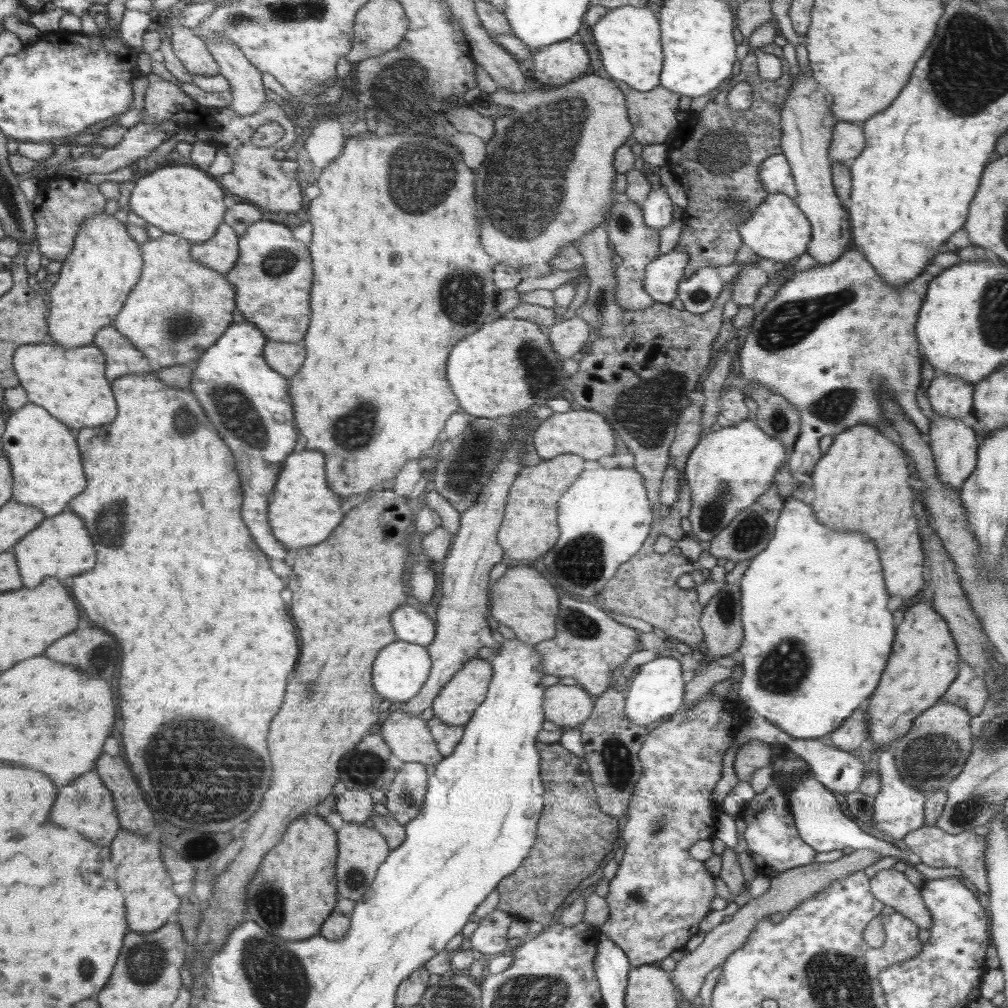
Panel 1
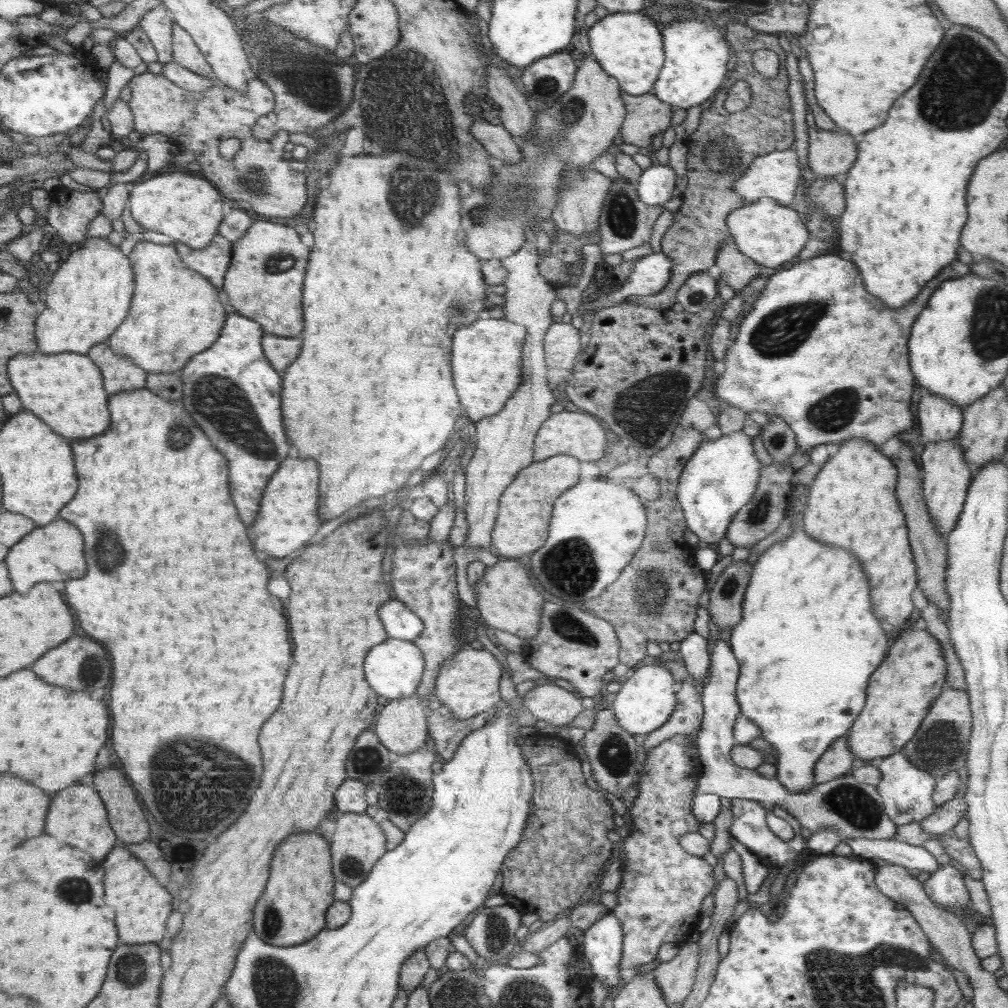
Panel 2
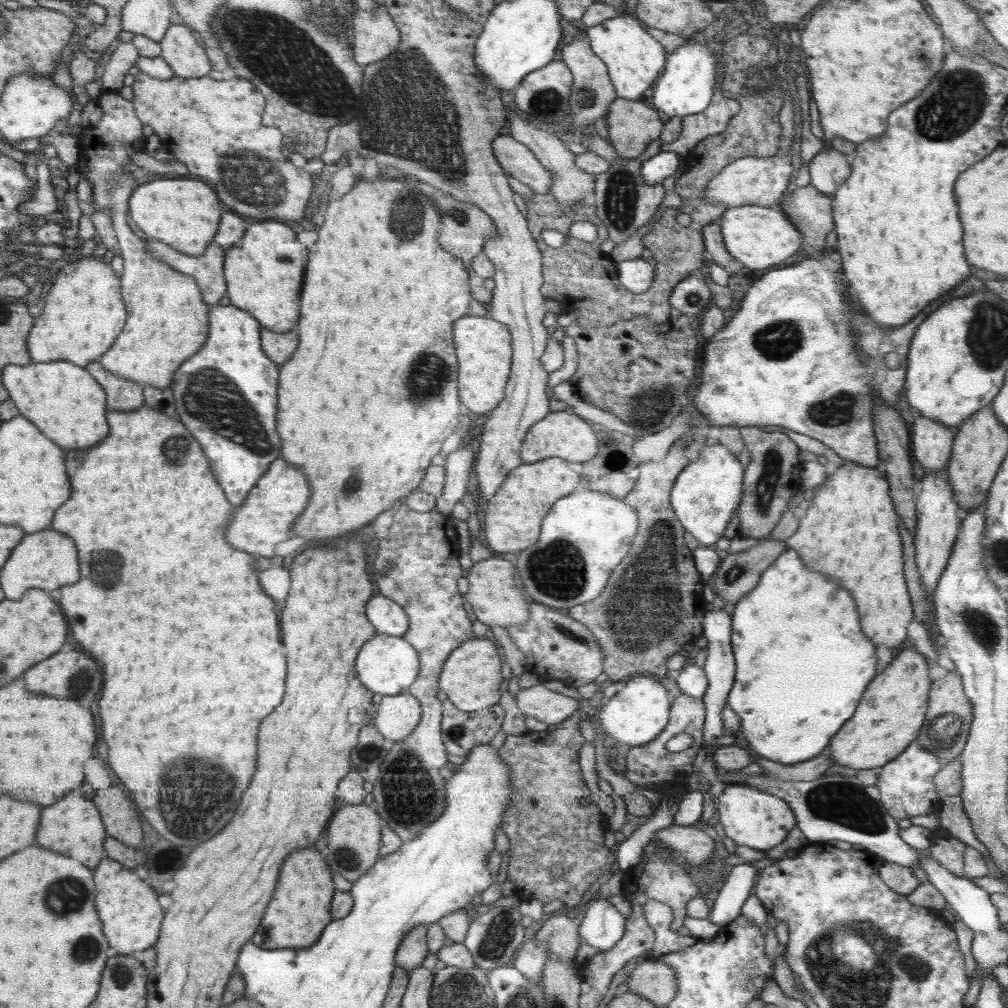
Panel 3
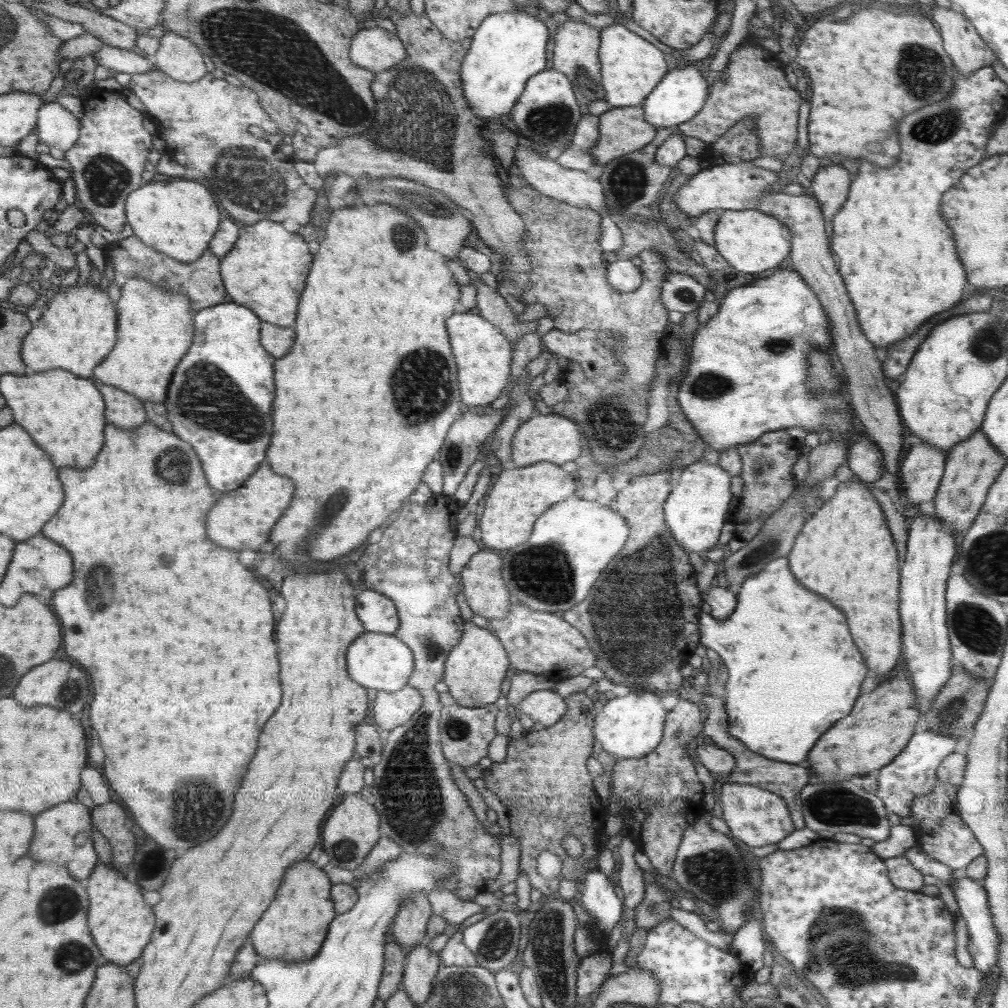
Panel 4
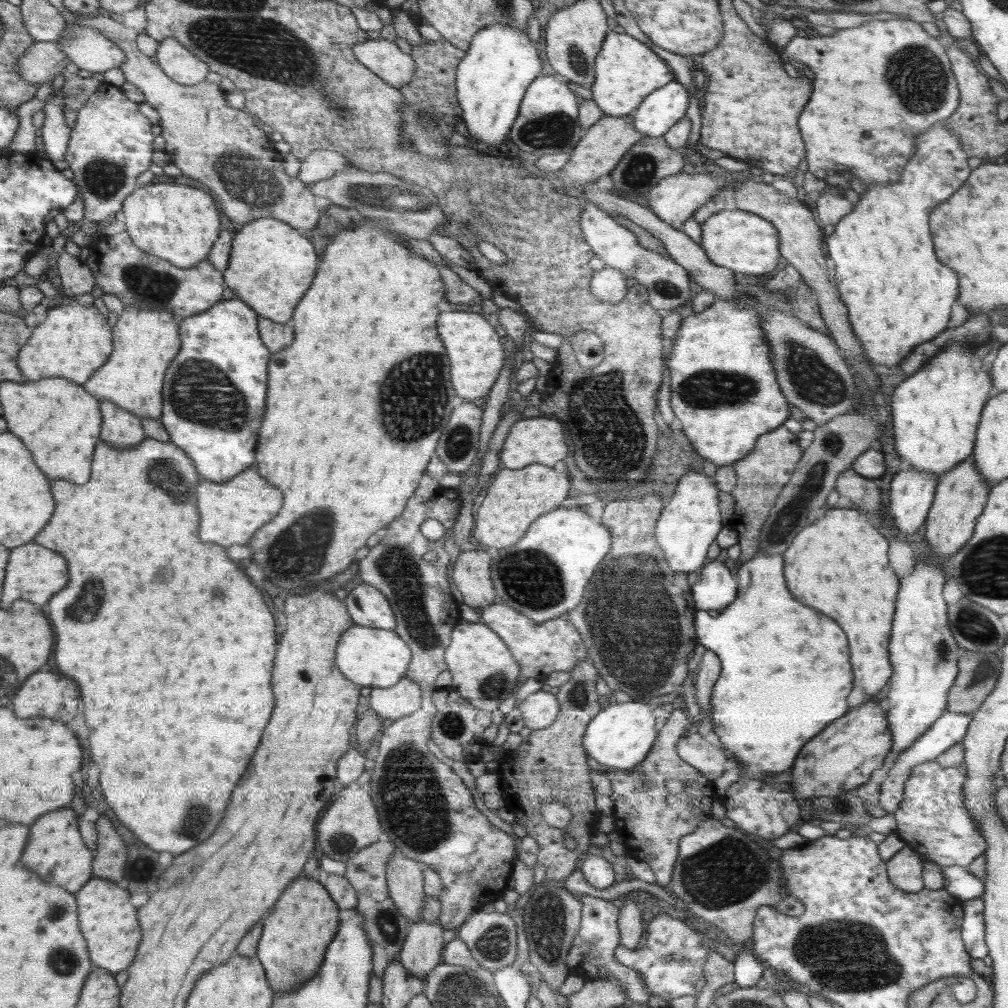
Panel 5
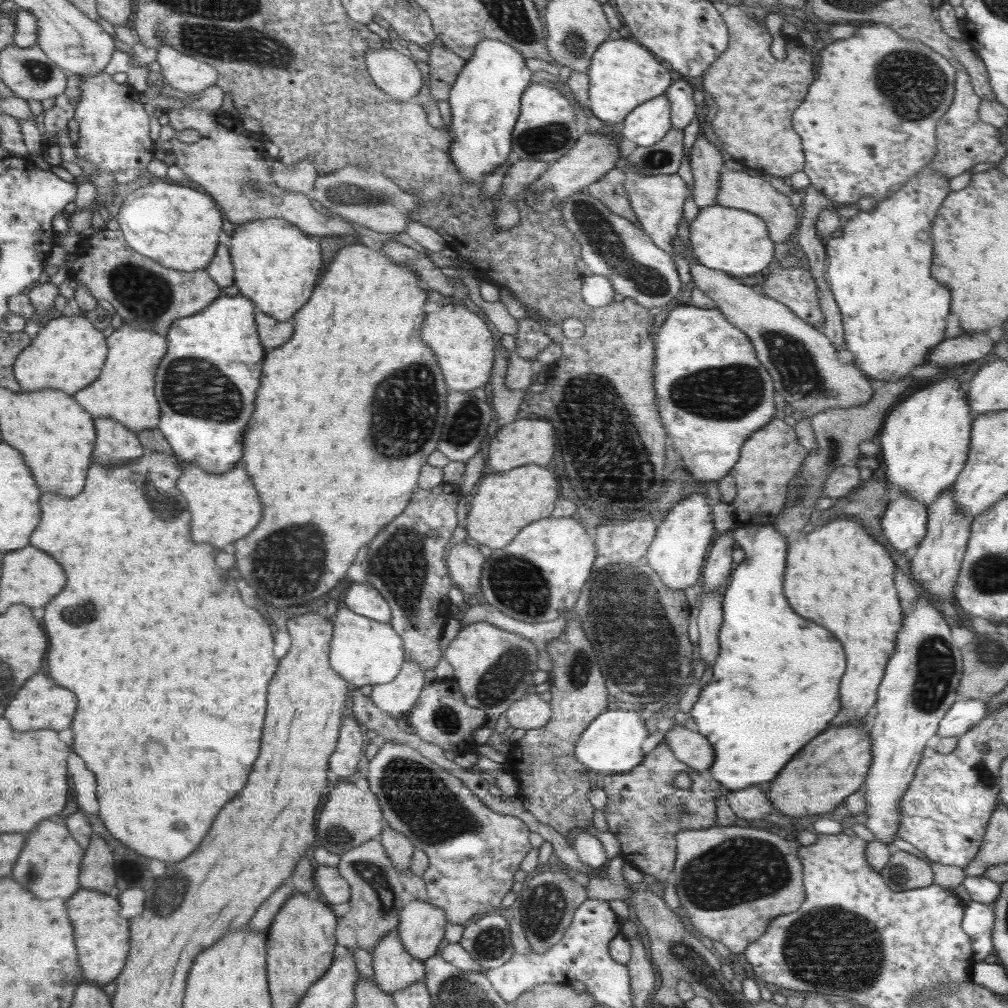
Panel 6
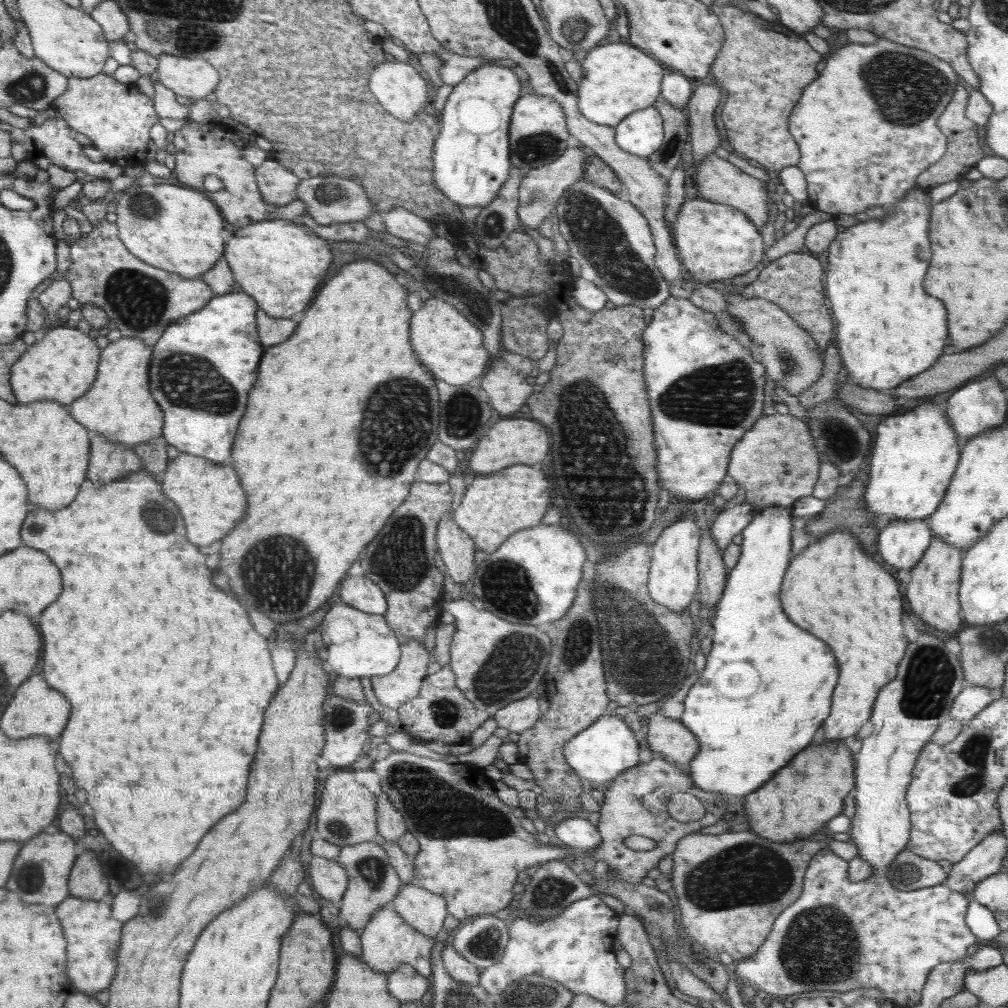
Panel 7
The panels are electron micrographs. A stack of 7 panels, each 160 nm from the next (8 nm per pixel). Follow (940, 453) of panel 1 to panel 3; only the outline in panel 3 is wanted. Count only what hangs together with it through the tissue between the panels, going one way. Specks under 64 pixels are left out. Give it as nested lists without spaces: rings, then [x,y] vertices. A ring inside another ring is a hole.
[[[946,468],[939,471],[926,473],[920,483],[917,485],[916,495],[916,512],[917,523],[915,526],[914,546],[916,551],[916,572],[920,573],[920,584],[924,586],[928,598],[932,598],[933,620],[929,620],[923,624],[928,632],[928,638],[932,643],[933,651],[942,651],[945,647],[945,639],[940,635],[935,620],[936,605],[934,605],[934,590],[938,586],[938,582],[942,576],[942,572],[946,570],[948,559],[950,558],[953,544],[958,536],[958,526],[960,526],[960,518],[958,518],[959,504],[955,499],[951,484],[949,483],[949,474]]]

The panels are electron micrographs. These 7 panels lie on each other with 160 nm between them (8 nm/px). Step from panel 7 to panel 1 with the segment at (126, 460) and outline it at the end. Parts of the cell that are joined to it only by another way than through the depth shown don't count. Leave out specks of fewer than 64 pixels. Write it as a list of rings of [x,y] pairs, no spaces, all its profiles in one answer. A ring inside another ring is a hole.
[[[112,322],[110,326],[100,330],[94,338],[95,345],[103,349],[107,357],[106,378],[113,381],[122,379],[124,376],[144,376],[153,372],[156,368],[152,361],[147,356],[143,356],[135,344],[125,339],[125,336],[114,326],[115,324]]]

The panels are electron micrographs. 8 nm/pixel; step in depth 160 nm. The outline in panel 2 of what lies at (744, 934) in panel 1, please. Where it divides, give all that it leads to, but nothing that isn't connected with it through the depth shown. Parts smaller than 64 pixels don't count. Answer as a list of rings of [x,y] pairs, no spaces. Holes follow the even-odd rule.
[[[685,942],[679,945],[679,952],[672,960],[661,962],[651,971],[668,1005],[682,1004],[692,992],[700,949],[698,943]]]

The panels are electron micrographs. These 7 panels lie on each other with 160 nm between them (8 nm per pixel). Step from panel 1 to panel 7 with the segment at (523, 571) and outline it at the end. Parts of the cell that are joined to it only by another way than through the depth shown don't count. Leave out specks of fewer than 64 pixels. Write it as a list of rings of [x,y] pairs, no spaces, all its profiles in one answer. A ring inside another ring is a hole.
[[[450,512],[440,519],[436,540],[439,544],[442,562],[444,562],[446,567],[445,574],[450,576],[454,582],[468,582],[474,576],[476,568],[478,568],[478,565],[474,562],[474,554],[476,553],[475,541],[459,527],[459,524],[456,524]]]

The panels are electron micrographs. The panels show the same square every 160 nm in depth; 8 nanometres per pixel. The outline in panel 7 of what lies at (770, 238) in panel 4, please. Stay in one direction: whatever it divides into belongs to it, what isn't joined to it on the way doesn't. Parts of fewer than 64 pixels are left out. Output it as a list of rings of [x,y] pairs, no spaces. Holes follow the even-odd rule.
[[[698,196],[684,201],[672,224],[672,231],[675,232],[670,234],[673,245],[677,248],[677,257],[694,285],[707,284],[712,280],[732,279],[764,262],[765,242],[757,227],[739,208]]]

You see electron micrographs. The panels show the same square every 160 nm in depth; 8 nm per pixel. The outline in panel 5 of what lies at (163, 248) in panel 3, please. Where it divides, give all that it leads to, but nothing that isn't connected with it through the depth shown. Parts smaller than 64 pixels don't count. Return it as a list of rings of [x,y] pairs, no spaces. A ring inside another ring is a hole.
[[[127,232],[102,237],[90,243],[89,257],[84,264],[95,278],[95,285],[104,293],[114,294],[125,305],[149,309],[166,309],[179,322],[198,315],[219,303],[224,292],[223,273],[212,262],[204,259],[190,268],[178,268],[171,262],[144,252],[131,240]]]

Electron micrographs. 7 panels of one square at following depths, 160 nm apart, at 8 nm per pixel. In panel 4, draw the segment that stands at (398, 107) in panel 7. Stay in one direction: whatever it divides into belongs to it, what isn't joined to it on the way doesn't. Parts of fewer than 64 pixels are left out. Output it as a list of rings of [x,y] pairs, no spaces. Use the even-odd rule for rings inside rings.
[[[381,27],[365,28],[351,40],[350,57],[374,73],[391,70],[407,58],[406,46],[398,36]]]

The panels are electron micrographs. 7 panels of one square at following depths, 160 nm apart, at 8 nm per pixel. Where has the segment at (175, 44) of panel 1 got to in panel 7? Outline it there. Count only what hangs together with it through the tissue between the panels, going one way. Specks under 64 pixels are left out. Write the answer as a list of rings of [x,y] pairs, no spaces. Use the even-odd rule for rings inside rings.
[[[174,55],[157,57],[158,80],[164,87],[180,97],[212,97],[222,80],[222,75],[207,60]]]

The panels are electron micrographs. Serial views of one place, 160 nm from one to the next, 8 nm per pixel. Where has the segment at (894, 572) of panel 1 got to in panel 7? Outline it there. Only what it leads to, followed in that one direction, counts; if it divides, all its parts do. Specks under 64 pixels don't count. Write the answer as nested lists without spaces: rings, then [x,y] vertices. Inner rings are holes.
[[[842,529],[832,531],[804,548],[789,562],[779,591],[782,612],[800,628],[824,640],[836,654],[840,666],[838,686],[832,696],[832,712],[824,720],[826,743],[838,743],[856,735],[870,719],[879,690],[896,675],[898,663],[907,648],[901,621],[902,600],[898,582],[862,548],[859,540]]]

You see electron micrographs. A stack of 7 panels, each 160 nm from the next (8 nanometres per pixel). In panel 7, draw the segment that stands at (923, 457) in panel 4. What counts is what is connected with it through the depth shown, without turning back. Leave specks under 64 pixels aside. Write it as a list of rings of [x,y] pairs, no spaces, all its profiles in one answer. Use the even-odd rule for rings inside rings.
[[[893,519],[879,532],[878,552],[886,564],[910,572],[930,546],[932,537],[926,519]]]

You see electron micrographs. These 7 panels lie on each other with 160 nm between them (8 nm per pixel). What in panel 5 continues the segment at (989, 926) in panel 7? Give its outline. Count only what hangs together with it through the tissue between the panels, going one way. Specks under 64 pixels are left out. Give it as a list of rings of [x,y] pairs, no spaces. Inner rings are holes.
[[[978,897],[963,901],[963,921],[960,927],[966,952],[971,958],[986,958],[989,950],[985,941],[985,918],[983,900]]]

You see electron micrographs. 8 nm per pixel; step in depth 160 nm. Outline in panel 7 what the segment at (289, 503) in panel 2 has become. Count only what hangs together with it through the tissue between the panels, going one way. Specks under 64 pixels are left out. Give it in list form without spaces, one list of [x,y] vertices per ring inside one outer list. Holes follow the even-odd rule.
[[[181,452],[175,459],[169,459],[160,478],[161,491],[180,508],[180,514],[188,524],[188,540],[199,547],[228,536],[234,522],[242,520],[246,512],[246,494],[240,488],[238,476],[230,462],[218,465],[201,456]]]

